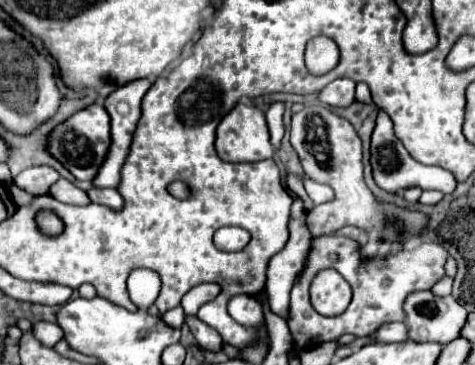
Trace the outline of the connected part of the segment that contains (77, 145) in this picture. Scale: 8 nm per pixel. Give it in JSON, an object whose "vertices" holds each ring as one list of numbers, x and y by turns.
{"vertices":[[92,103,74,115,70,115,64,123,56,125,54,131,46,139,48,153,60,161,76,179,92,181,102,165,110,147,110,115,100,103]]}

